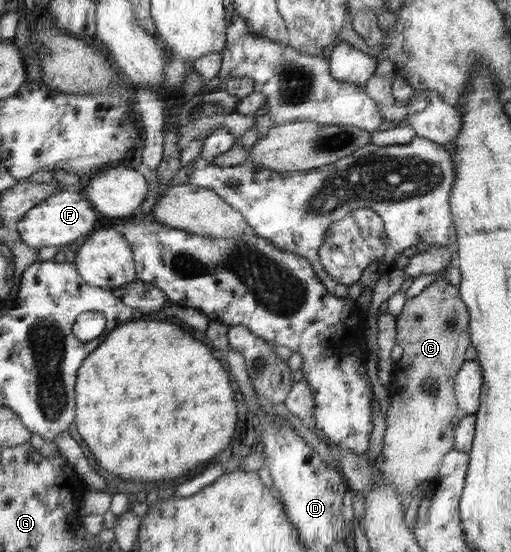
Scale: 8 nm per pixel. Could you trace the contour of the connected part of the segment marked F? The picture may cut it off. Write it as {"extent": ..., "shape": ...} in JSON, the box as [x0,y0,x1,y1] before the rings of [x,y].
{"extent":[16,188,97,249],"shape":[[[63,188],[57,190],[53,196],[46,197],[41,203],[32,207],[16,225],[20,236],[28,242],[33,249],[43,247],[65,246],[81,235],[87,235],[97,225],[97,210],[88,200],[81,195],[79,189]]]}

